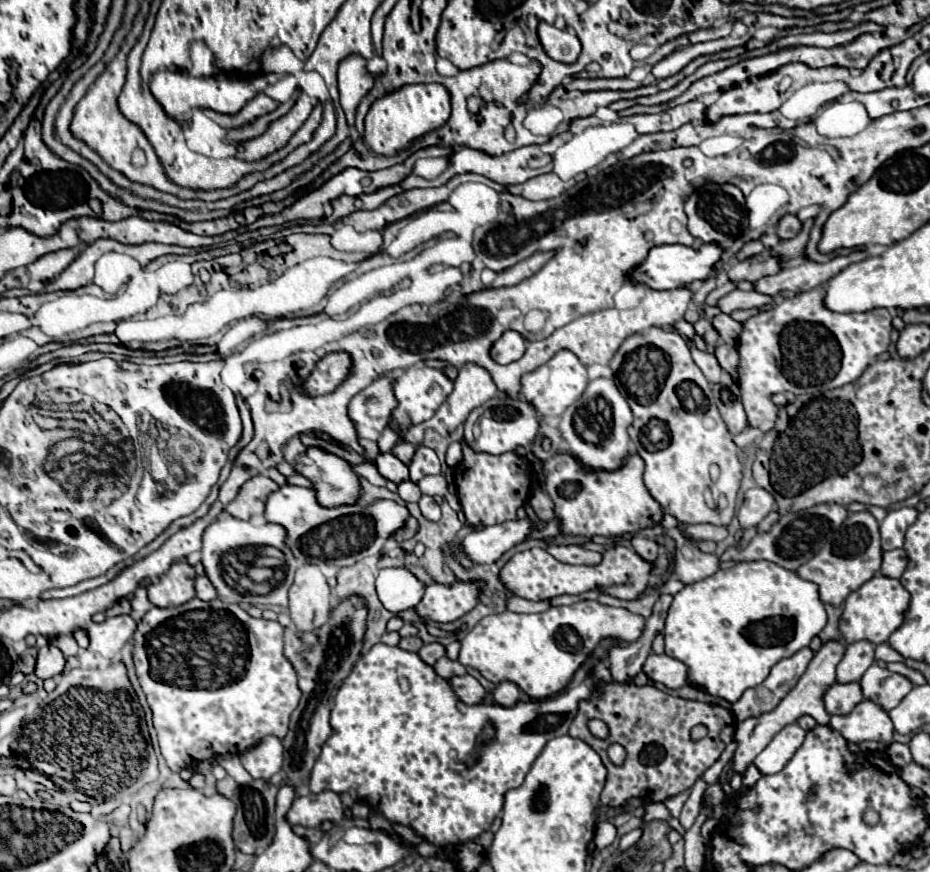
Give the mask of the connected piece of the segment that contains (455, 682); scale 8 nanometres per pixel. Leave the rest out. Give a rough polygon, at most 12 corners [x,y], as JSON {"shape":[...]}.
{"shape":[[471,675],[449,679],[455,695],[477,705],[485,689]]}

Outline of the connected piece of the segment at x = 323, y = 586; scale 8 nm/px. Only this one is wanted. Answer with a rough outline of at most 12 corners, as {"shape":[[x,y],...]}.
{"shape":[[301,565],[289,589],[299,631],[321,627],[331,593],[319,565]]}

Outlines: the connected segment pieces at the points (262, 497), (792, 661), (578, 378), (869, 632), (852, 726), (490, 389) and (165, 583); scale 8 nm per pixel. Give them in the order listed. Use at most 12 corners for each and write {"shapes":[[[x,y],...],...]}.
{"shapes":[[[267,475],[251,477],[225,507],[237,519],[265,513],[279,485]],[[811,647],[781,659],[731,707],[737,721],[779,705],[813,659]],[[563,349],[523,375],[539,415],[555,417],[589,383],[587,367]],[[877,573],[847,597],[843,639],[885,643],[911,595]],[[863,699],[831,727],[847,741],[893,741],[887,711]],[[467,363],[459,369],[451,397],[429,421],[403,432],[421,445],[430,427],[449,435],[475,407],[499,389],[487,369]],[[179,559],[147,587],[157,607],[195,597],[195,567]]]}

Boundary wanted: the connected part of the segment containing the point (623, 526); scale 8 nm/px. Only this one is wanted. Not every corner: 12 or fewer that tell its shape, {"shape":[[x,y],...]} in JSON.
{"shape":[[571,453],[545,461],[563,533],[615,537],[655,527],[663,509],[643,459],[615,471]]}

